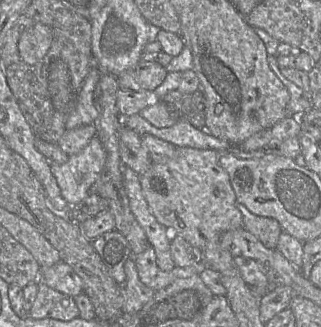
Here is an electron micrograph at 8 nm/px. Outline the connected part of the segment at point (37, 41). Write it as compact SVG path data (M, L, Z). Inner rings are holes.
M38 23L26 29L18 42L21 59L28 65L37 64L48 52L52 40L52 30L45 24Z

